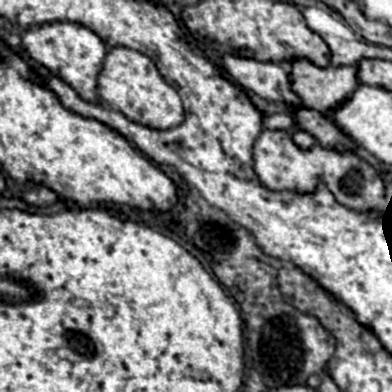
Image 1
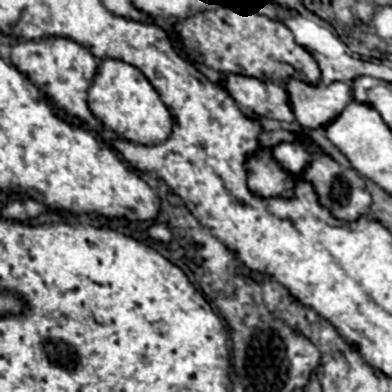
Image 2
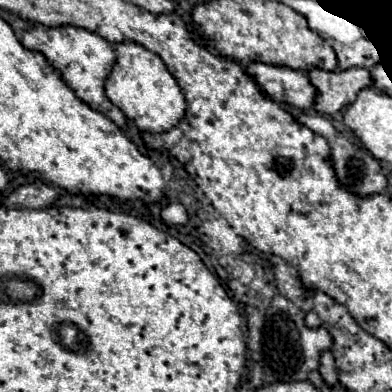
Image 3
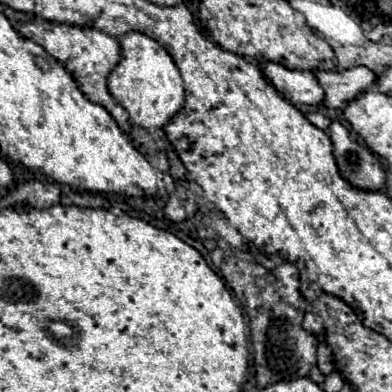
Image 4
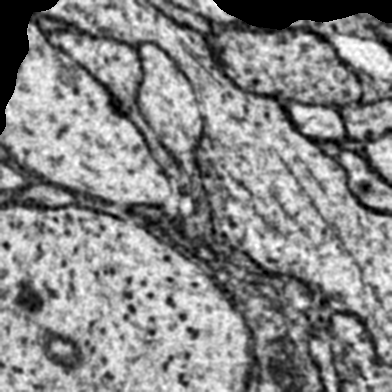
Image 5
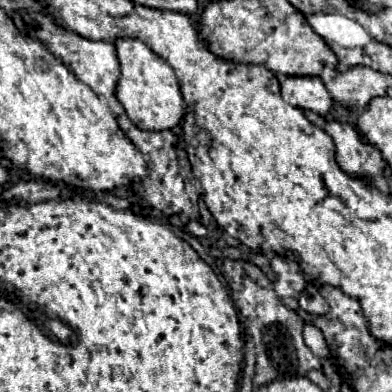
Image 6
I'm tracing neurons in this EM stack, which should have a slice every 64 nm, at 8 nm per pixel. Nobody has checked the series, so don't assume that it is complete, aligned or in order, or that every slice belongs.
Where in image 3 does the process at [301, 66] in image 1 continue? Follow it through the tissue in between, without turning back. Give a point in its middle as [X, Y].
[335, 91]

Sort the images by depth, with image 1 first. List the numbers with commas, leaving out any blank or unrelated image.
1, 2, 3, 4, 5, 6

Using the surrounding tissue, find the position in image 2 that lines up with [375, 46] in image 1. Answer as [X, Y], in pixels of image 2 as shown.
[362, 62]

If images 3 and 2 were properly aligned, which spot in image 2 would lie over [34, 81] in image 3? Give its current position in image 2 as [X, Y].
[21, 94]

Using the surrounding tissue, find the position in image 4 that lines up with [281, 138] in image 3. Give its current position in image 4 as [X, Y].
[281, 133]

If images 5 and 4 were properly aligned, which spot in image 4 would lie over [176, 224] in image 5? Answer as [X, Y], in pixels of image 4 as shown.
[166, 204]

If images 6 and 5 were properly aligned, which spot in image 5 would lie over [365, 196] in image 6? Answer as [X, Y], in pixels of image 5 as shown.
[374, 221]

